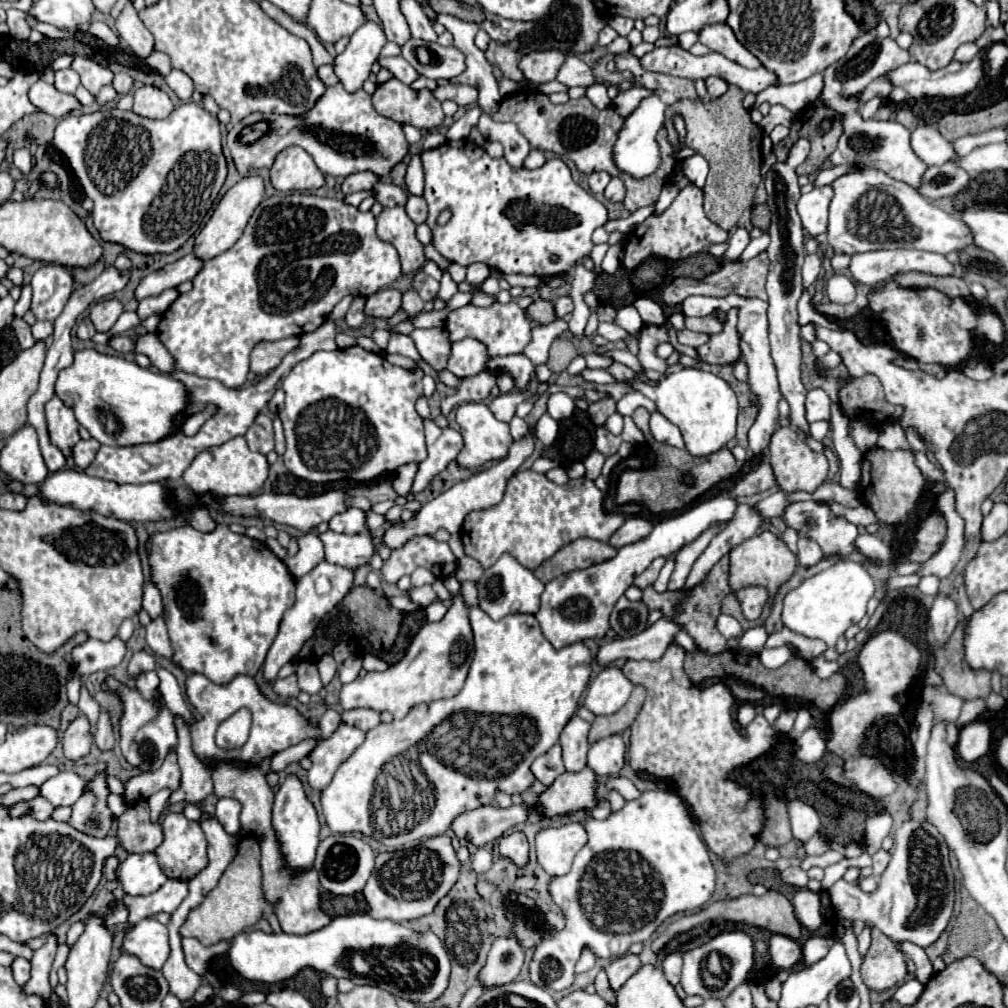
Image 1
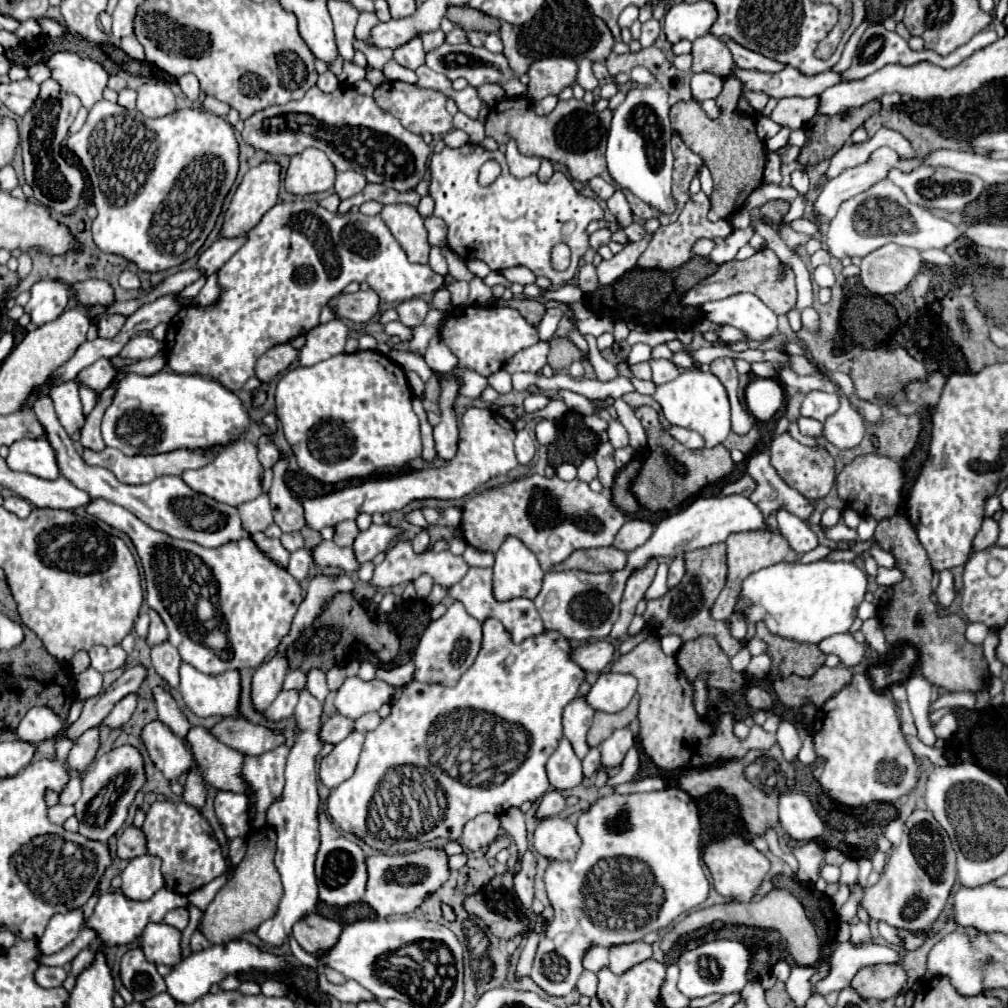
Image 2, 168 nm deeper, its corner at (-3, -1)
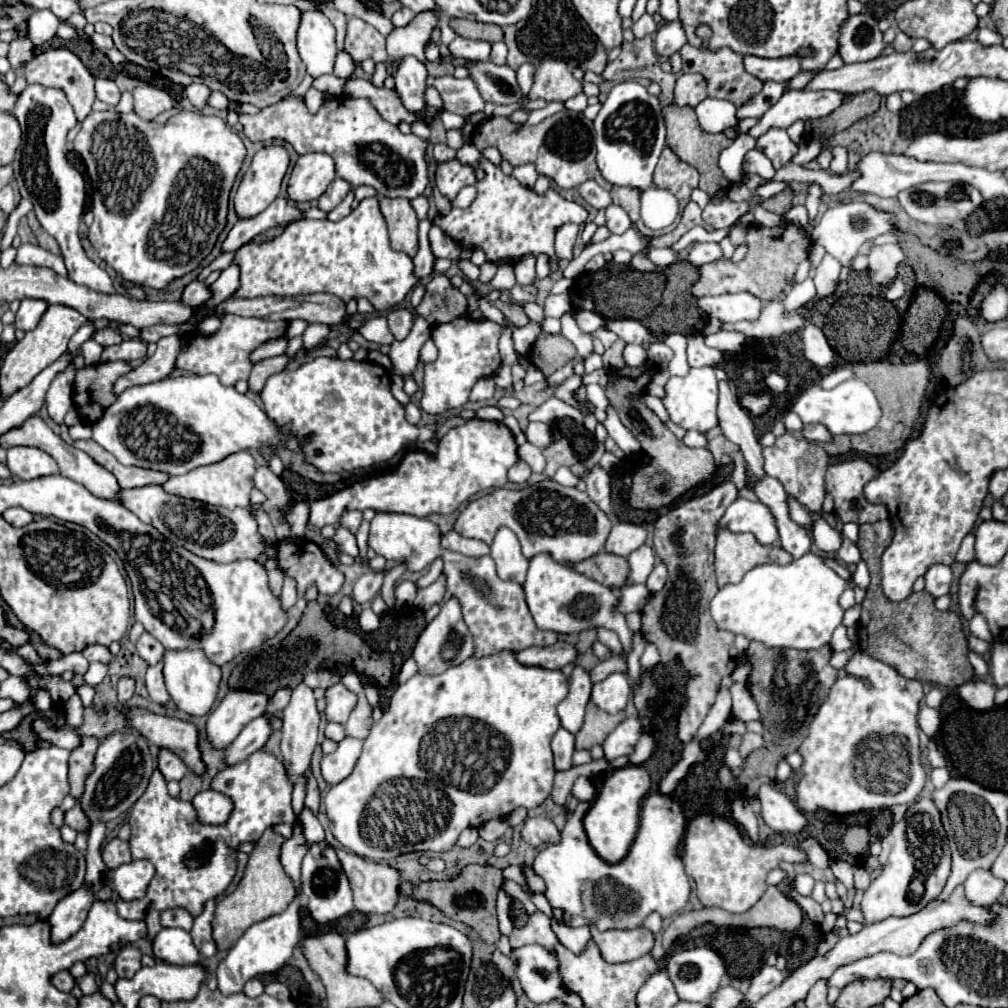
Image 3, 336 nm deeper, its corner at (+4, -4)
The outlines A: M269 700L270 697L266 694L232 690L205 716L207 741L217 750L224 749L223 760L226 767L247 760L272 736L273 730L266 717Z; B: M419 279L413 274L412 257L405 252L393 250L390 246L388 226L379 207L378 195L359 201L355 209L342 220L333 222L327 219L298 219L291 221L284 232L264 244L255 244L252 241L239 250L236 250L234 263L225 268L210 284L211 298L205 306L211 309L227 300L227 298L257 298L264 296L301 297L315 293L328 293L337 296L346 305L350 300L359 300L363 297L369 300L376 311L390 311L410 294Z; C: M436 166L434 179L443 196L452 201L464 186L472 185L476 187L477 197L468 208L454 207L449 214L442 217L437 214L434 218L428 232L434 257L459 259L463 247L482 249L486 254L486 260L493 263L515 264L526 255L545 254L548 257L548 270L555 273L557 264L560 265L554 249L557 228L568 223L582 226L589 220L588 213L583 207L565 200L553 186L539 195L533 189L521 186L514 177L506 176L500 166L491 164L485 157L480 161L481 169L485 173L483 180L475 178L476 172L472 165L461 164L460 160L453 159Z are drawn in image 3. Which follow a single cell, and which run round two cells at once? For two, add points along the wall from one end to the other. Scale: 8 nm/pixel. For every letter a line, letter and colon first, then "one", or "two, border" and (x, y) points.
A: two, border (265, 715), (254, 717), (224, 749)
B: two, border (234, 263), (239, 269), (239, 284), (237, 289), (231, 294)
C: two, border (433, 224), (438, 225), (462, 247)

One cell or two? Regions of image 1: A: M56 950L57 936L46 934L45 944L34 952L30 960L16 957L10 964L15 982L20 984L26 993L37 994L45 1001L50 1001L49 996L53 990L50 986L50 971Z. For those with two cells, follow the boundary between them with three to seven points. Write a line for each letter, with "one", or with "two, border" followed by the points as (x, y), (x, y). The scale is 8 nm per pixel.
A: two, border (30, 960), (30, 977), (22, 986)

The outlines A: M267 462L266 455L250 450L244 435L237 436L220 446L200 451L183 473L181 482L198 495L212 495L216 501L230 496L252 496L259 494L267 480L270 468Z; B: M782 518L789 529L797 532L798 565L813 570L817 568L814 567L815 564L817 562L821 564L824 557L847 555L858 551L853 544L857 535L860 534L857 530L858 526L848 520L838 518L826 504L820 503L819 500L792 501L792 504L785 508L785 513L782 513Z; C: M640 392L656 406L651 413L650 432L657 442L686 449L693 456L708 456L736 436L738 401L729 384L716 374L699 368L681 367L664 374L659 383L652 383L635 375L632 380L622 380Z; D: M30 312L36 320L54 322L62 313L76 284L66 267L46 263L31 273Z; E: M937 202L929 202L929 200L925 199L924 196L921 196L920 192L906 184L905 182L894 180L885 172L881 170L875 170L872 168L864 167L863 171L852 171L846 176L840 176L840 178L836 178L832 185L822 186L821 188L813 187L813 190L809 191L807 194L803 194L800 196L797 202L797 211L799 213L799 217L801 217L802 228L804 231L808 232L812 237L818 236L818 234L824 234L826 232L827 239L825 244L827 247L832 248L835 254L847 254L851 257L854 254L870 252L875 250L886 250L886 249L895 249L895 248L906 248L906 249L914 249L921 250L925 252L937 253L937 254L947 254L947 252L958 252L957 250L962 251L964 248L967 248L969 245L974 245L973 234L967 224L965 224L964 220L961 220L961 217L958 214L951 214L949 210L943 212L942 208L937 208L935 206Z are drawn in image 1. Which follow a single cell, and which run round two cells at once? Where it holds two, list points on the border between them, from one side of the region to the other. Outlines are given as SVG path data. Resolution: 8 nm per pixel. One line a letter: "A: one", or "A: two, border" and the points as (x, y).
A: one
B: two, border (798, 535), (810, 537), (820, 547), (824, 556)
C: two, border (656, 411), (662, 413), (678, 429), (683, 438), (685, 448)
D: one
E: two, border (832, 185), (833, 194), (827, 210), (826, 231)

